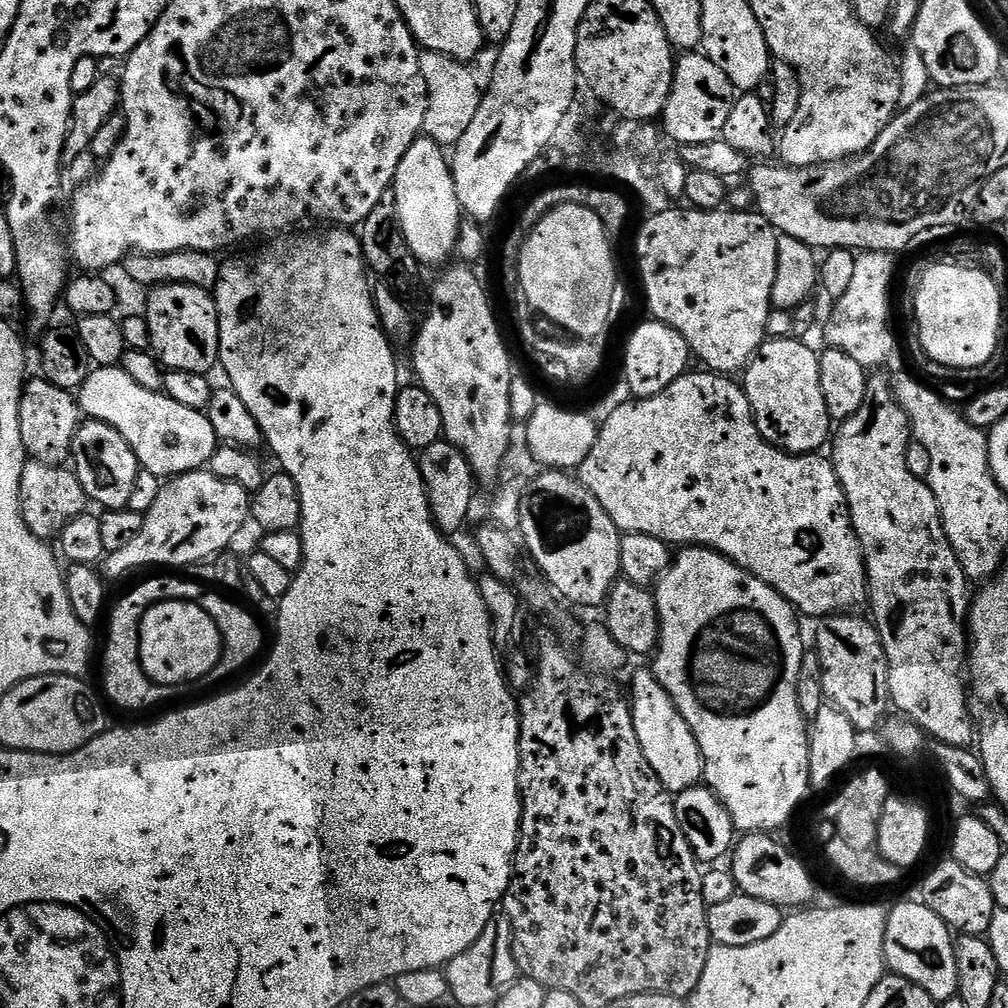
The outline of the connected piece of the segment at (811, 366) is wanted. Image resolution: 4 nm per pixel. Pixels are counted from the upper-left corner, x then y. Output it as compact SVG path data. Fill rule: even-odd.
M765 339L742 373L742 387L764 441L789 456L807 456L819 453L820 447L829 443L834 422L826 410L826 398L822 395L817 349L807 348L796 339Z

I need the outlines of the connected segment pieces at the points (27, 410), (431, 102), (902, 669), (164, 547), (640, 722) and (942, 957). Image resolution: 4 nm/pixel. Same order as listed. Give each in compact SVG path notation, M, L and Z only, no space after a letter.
M29 379L20 397L20 429L27 459L46 462L46 466L64 466L72 454L74 434L82 423L82 413L73 393L54 386L46 379Z
M441 52L420 53L420 77L428 91L428 110L423 120L423 133L443 148L454 148L466 134L467 127L474 122L478 112L482 88L476 85L472 72L467 63L444 56Z
M884 374L869 375L868 393L864 399L864 404L858 406L856 413L835 429L834 439L830 444L830 449L832 448L832 453L830 453L832 468L838 474L838 482L842 486L844 497L848 503L848 513L852 519L852 531L856 533L860 549L864 552L864 569L868 575L867 603L872 604L870 619L876 626L876 633L880 635L880 641L886 654L886 662L888 663L888 698L891 707L895 711L897 708L898 711L905 712L913 720L911 723L931 739L933 736L934 741L949 744L952 747L968 748L974 740L974 716L972 720L972 712L968 709L968 692L964 689L964 676L966 680L966 621L970 607L970 591L968 592L970 581L958 562L955 550L952 549L950 542L946 538L946 530L942 526L942 518L934 494L928 489L927 483L921 477L910 474L910 470L906 466L906 454L910 443L908 419L902 410L902 406L898 406L898 402L892 397L892 386L889 377L880 375Z
M207 470L173 476L161 487L158 502L144 513L142 530L130 546L105 555L103 575L112 581L135 568L152 568L157 564L160 570L184 570L201 560L211 560L229 547L228 543L249 520L250 493L242 490L238 482L220 480Z
M644 670L633 678L630 707L642 754L646 754L646 762L650 762L664 789L679 794L697 787L704 779L704 759L698 742L690 726L686 726L686 718L682 718L670 694L666 694L662 682L658 682L658 678L650 670Z
M908 900L905 904L898 905L896 909L893 907L889 911L886 922L884 963L889 973L922 986L922 990L926 990L926 994L930 994L937 1002L943 1002L958 993L958 962L956 961L954 933L946 926L946 922L942 922L942 918L938 918L938 914L934 914L934 910L930 910L922 902L913 900Z

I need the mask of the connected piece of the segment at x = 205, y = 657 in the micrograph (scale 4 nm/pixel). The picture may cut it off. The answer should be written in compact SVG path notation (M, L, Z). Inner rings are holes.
M171 600L154 606L142 618L140 627L140 657L142 658L142 670L156 684L170 684L173 686L185 686L195 680L203 681L220 664L220 656L224 652L224 643L218 634L218 626L214 618L210 618L203 606L190 600Z

